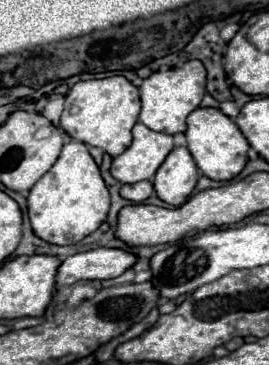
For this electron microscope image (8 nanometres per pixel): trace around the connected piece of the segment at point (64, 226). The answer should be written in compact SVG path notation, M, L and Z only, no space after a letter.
M69 142L63 146L53 168L31 188L27 210L33 232L41 240L57 246L77 244L105 222L109 212L109 190L87 144Z

